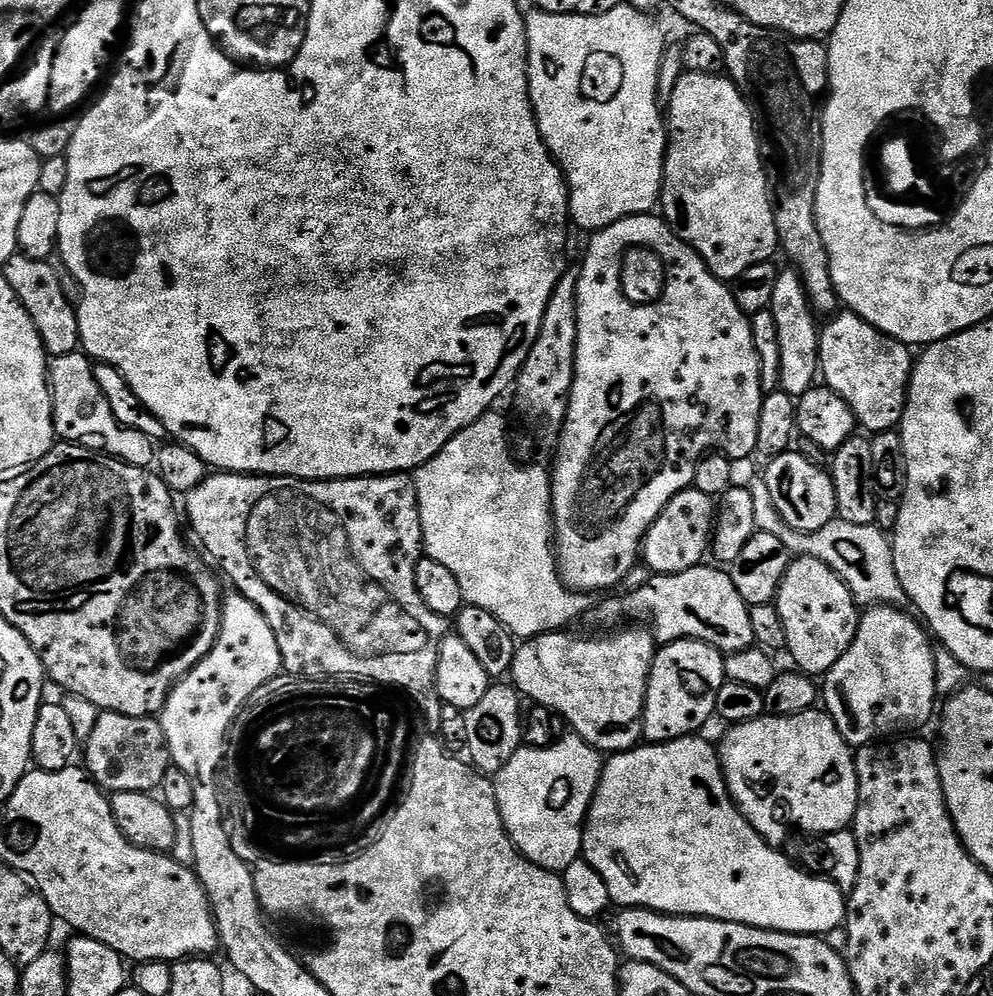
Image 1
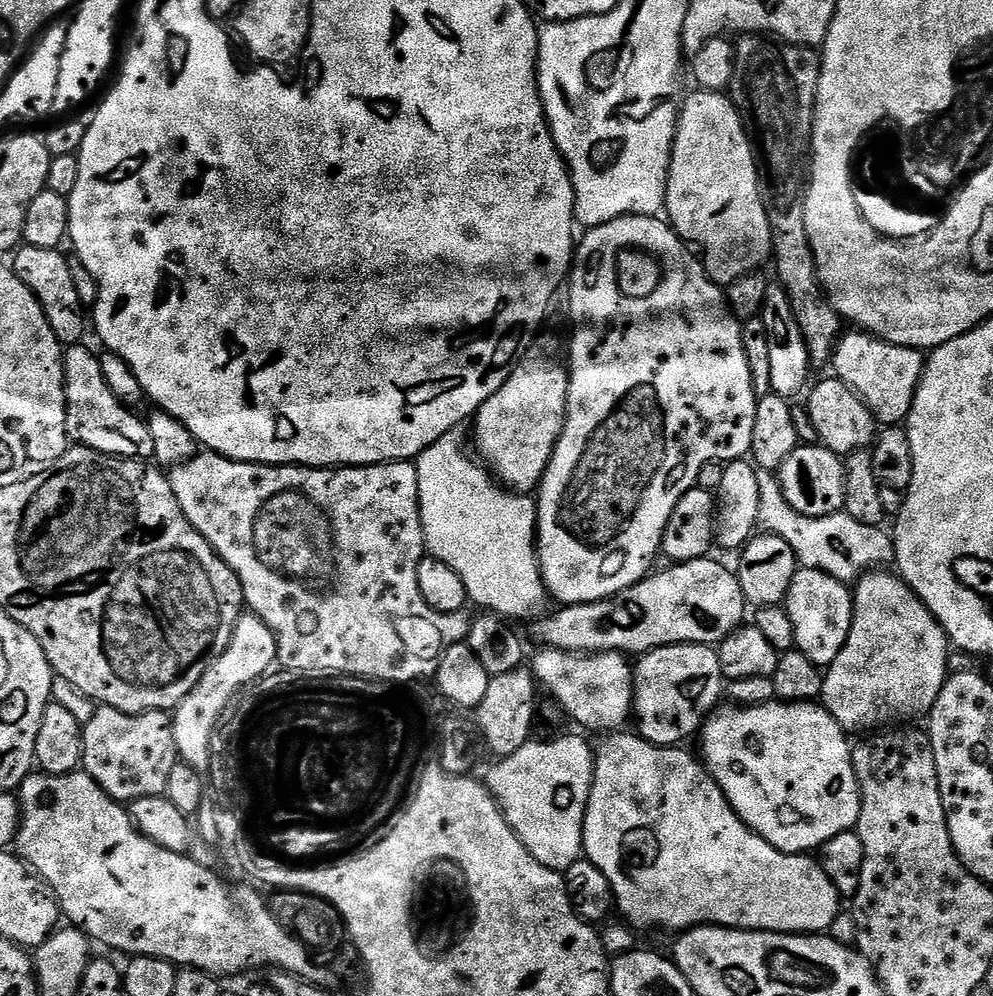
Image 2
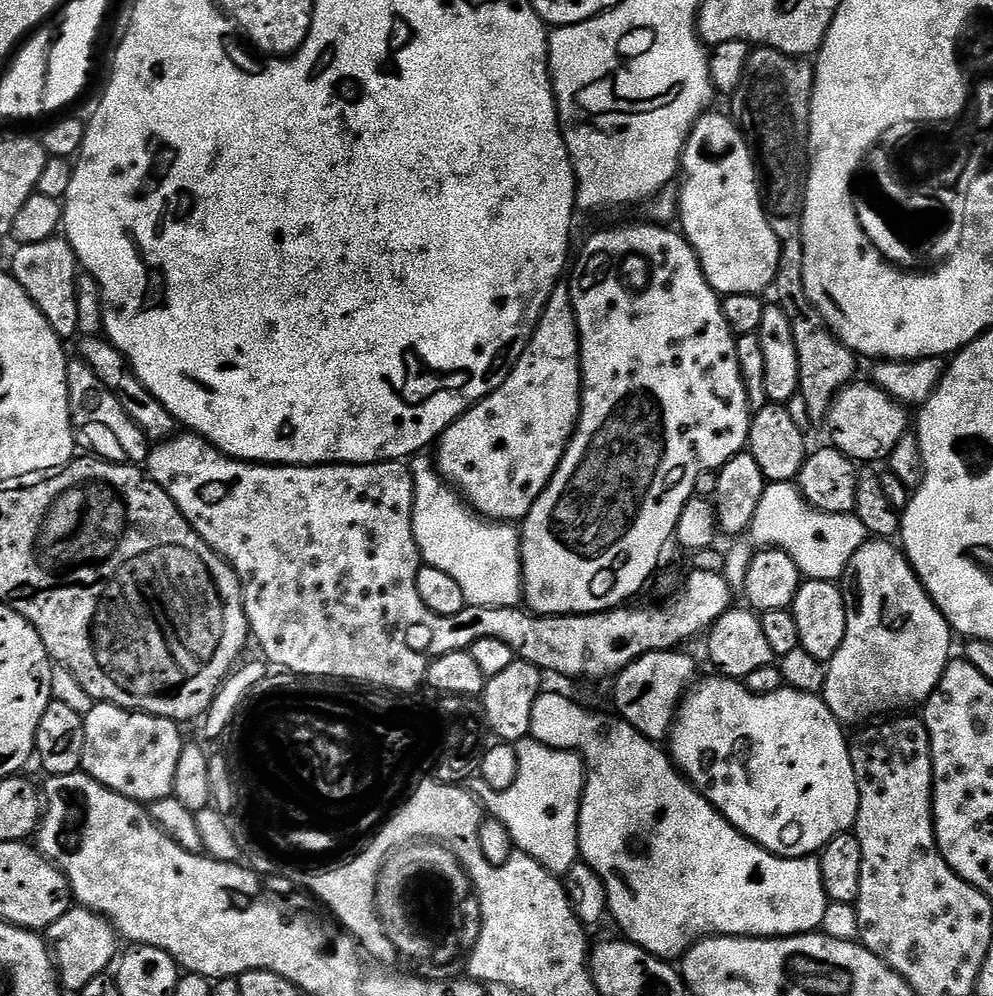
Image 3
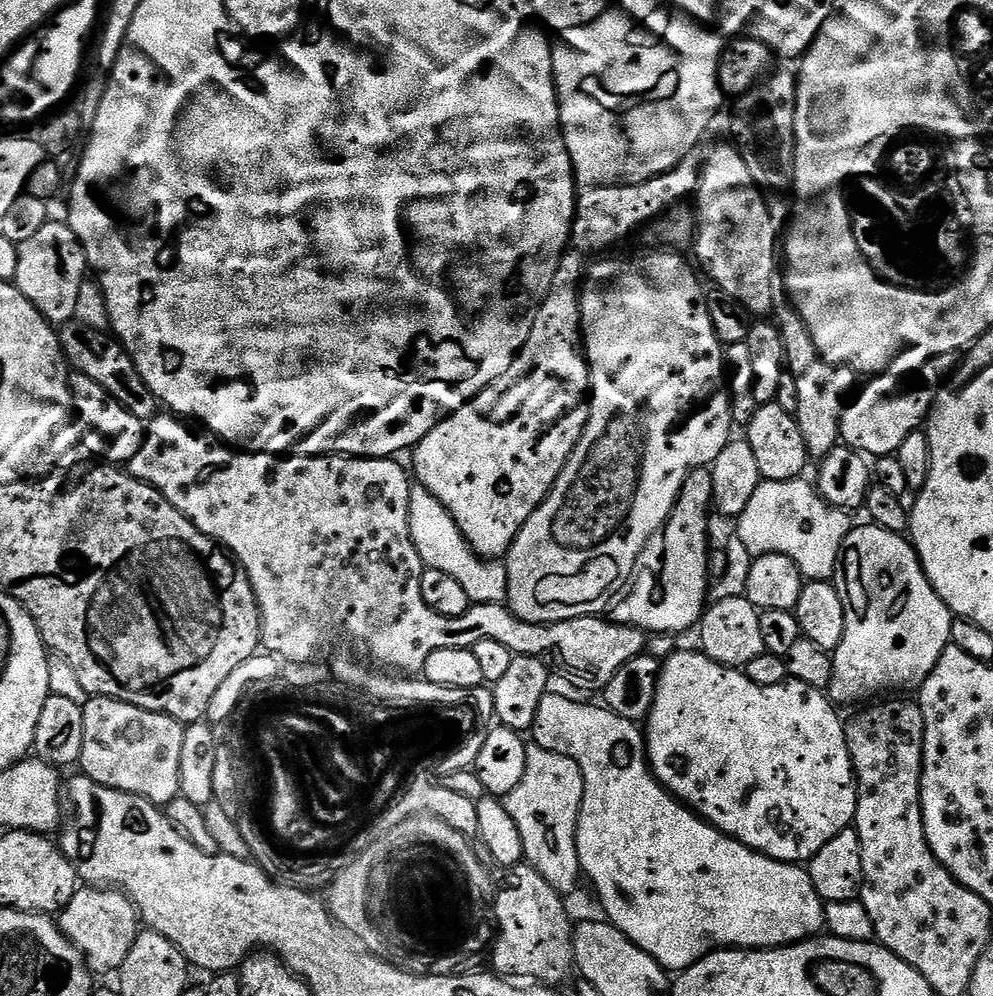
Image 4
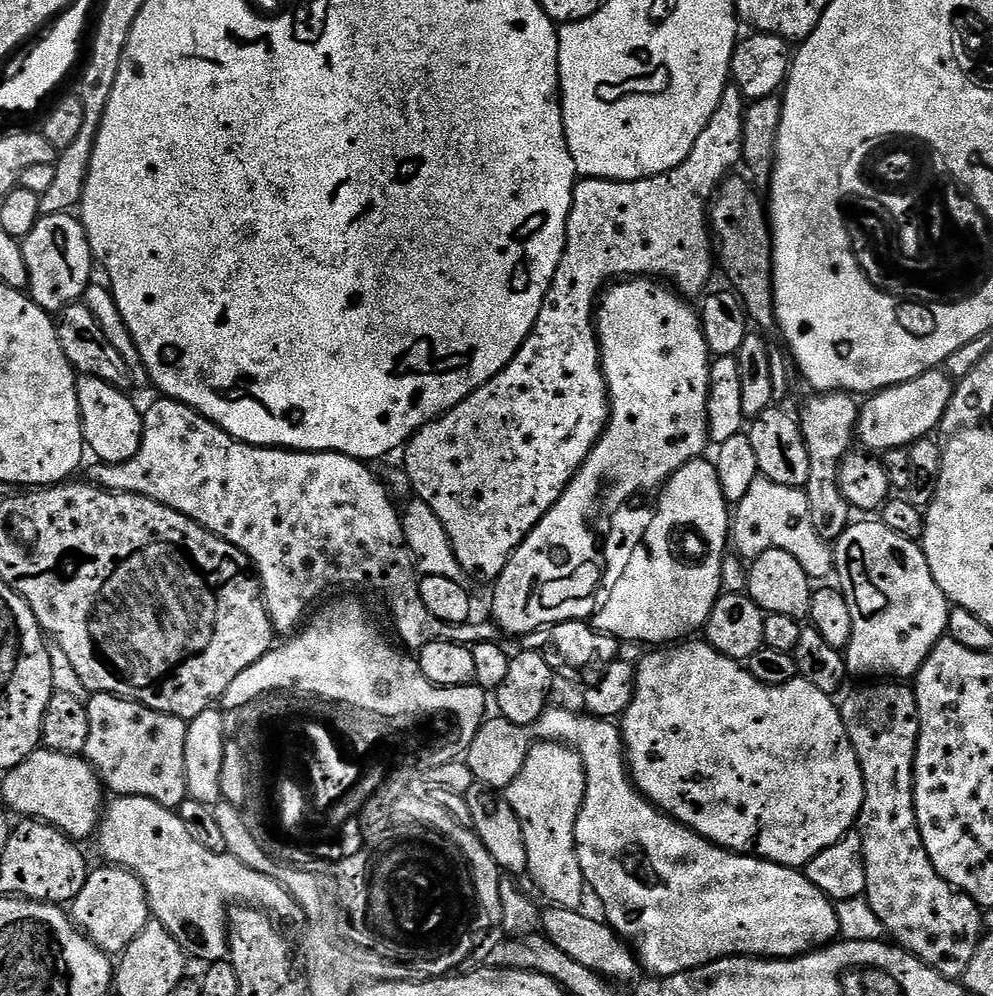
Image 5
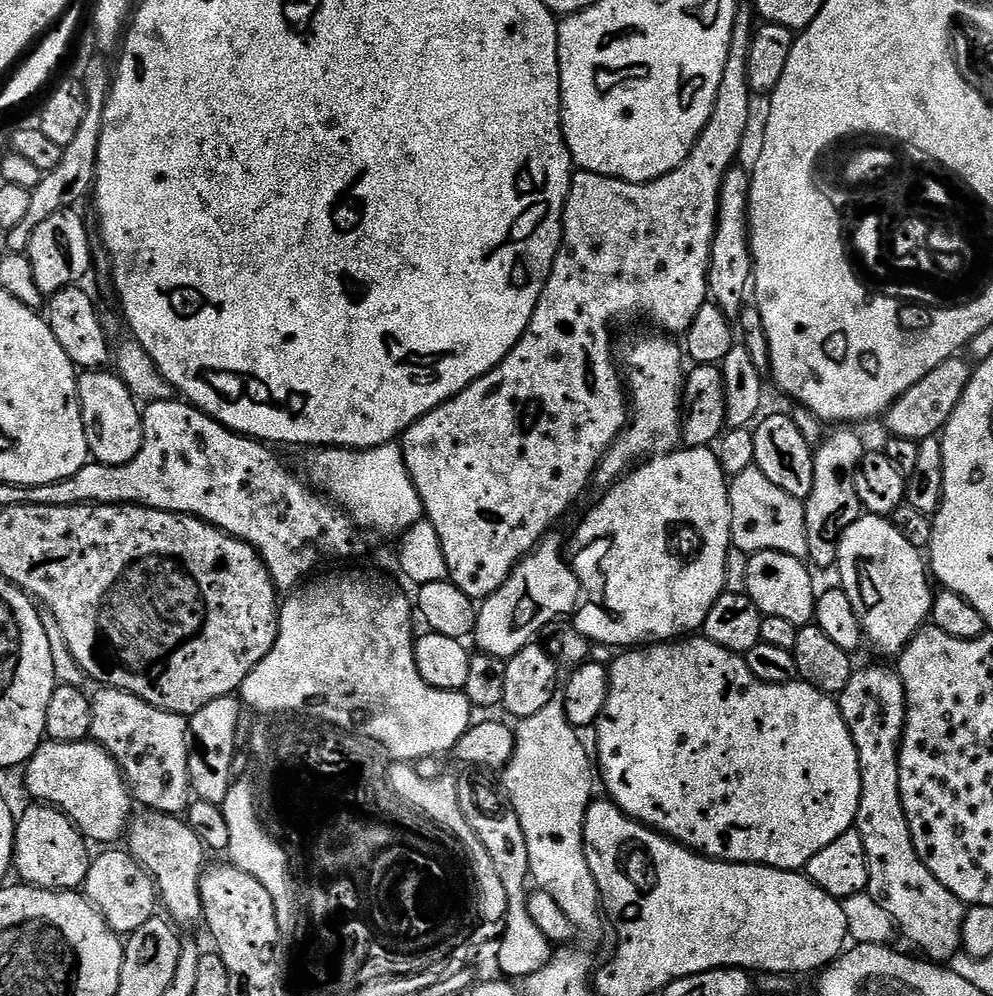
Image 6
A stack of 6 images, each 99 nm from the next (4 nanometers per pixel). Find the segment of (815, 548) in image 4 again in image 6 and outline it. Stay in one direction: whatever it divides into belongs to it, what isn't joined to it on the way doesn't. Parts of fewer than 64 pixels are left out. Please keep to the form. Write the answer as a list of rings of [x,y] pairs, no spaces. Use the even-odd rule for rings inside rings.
[[[755,466],[731,477],[728,490],[732,507],[732,543],[747,554],[754,552],[781,552],[801,558],[808,555],[804,505],[786,490],[778,490],[762,470]]]

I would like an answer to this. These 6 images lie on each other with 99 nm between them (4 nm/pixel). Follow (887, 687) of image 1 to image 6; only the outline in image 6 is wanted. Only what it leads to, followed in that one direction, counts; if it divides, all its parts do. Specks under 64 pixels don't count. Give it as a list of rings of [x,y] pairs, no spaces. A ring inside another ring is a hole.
[[[861,515],[842,534],[838,554],[834,565],[835,571],[840,571],[839,587],[844,589],[846,598],[850,598],[850,606],[854,606],[854,614],[860,619],[860,629],[864,631],[865,641],[873,644],[880,652],[899,654],[904,647],[916,637],[917,632],[925,627],[926,621],[932,615],[934,588],[928,585],[930,572],[921,549],[910,546],[902,534],[898,534],[891,519],[882,516]]]

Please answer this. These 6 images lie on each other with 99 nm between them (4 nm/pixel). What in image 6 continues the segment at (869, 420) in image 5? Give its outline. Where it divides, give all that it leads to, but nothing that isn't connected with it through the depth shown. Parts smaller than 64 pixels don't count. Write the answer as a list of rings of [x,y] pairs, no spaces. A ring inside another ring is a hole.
[[[954,355],[942,362],[942,366],[934,366],[934,370],[930,370],[930,374],[922,378],[922,382],[910,386],[906,394],[902,394],[888,407],[886,421],[888,420],[889,433],[892,436],[919,442],[943,433],[946,422],[950,414],[954,414],[954,406],[958,406],[958,398],[962,398],[974,371],[967,359],[960,359],[964,358]]]

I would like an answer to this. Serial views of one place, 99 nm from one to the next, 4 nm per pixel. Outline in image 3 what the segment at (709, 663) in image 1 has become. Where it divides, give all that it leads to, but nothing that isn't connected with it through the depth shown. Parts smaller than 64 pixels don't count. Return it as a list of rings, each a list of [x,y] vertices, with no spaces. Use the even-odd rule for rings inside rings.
[[[684,650],[646,654],[616,673],[616,685],[612,688],[612,700],[617,708],[615,711],[621,720],[634,726],[634,730],[638,730],[646,739],[653,742],[663,741],[663,736],[665,739],[671,733],[673,719],[686,695],[685,689],[693,683],[692,675],[695,672],[696,664]]]

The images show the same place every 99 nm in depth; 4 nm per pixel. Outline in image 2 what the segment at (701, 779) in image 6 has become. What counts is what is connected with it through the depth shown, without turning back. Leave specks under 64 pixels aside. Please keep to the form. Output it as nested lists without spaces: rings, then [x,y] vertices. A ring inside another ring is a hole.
[[[773,702],[757,708],[724,706],[704,721],[698,736],[704,751],[702,763],[740,821],[779,852],[793,854],[815,853],[830,838],[856,827],[860,817],[860,787],[852,765],[853,745],[847,739],[836,719],[816,702]]]

